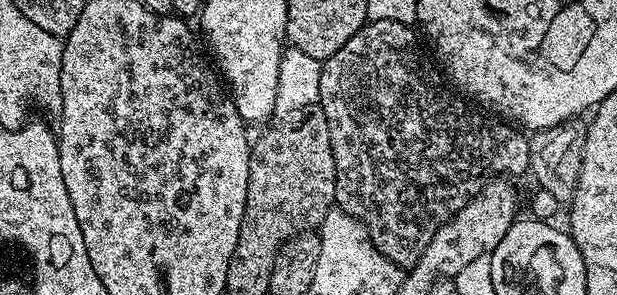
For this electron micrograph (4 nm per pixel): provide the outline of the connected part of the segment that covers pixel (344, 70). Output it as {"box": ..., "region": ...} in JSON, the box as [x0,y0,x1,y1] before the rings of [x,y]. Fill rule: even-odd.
{"box":[319,18,529,268],"region":[[[374,18],[366,21],[361,31],[355,36],[351,36],[351,40],[347,40],[347,44],[343,44],[343,48],[339,48],[339,52],[335,52],[335,56],[326,58],[321,63],[321,75],[319,76],[319,105],[327,116],[327,128],[331,132],[331,152],[337,173],[335,180],[336,205],[340,209],[346,210],[352,218],[360,220],[365,225],[365,229],[369,231],[369,240],[373,243],[373,247],[402,268],[410,268],[416,264],[417,258],[430,244],[436,230],[444,222],[448,222],[457,210],[467,205],[485,186],[487,180],[496,179],[498,176],[511,176],[507,174],[522,173],[524,175],[529,168],[529,138],[516,125],[474,108],[464,97],[454,93],[448,85],[445,87],[441,83],[440,76],[429,67],[429,62],[425,59],[420,44],[417,43],[418,31],[416,29],[413,31],[413,29],[412,25],[395,20]]]}

